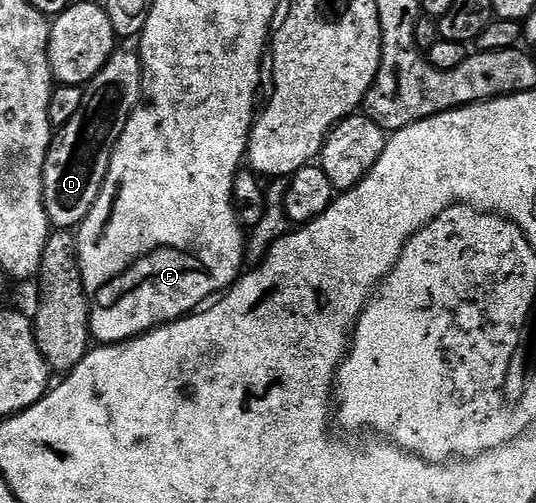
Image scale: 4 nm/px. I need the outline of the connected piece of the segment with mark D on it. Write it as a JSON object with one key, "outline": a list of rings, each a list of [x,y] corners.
{"outline":[[[122,50],[112,54],[105,68],[101,68],[94,87],[96,90],[90,91],[80,114],[73,116],[58,131],[51,154],[47,157],[43,189],[47,213],[56,227],[75,228],[86,222],[89,212],[103,195],[107,173],[111,171],[111,159],[127,133],[131,117],[144,101],[145,67],[142,57],[136,51],[134,54],[131,50]]]}

